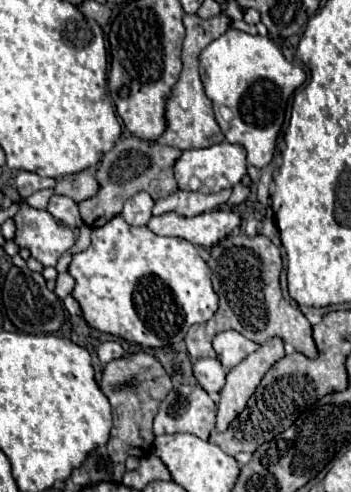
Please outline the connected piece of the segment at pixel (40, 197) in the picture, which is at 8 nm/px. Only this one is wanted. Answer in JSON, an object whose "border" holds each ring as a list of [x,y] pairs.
{"border":[[[43,189],[43,191],[37,191],[37,193],[33,193],[31,197],[27,197],[25,201],[29,203],[29,205],[39,205],[39,209],[45,209],[47,207],[47,203],[49,203],[49,199],[55,195],[55,191],[53,189]]]}

